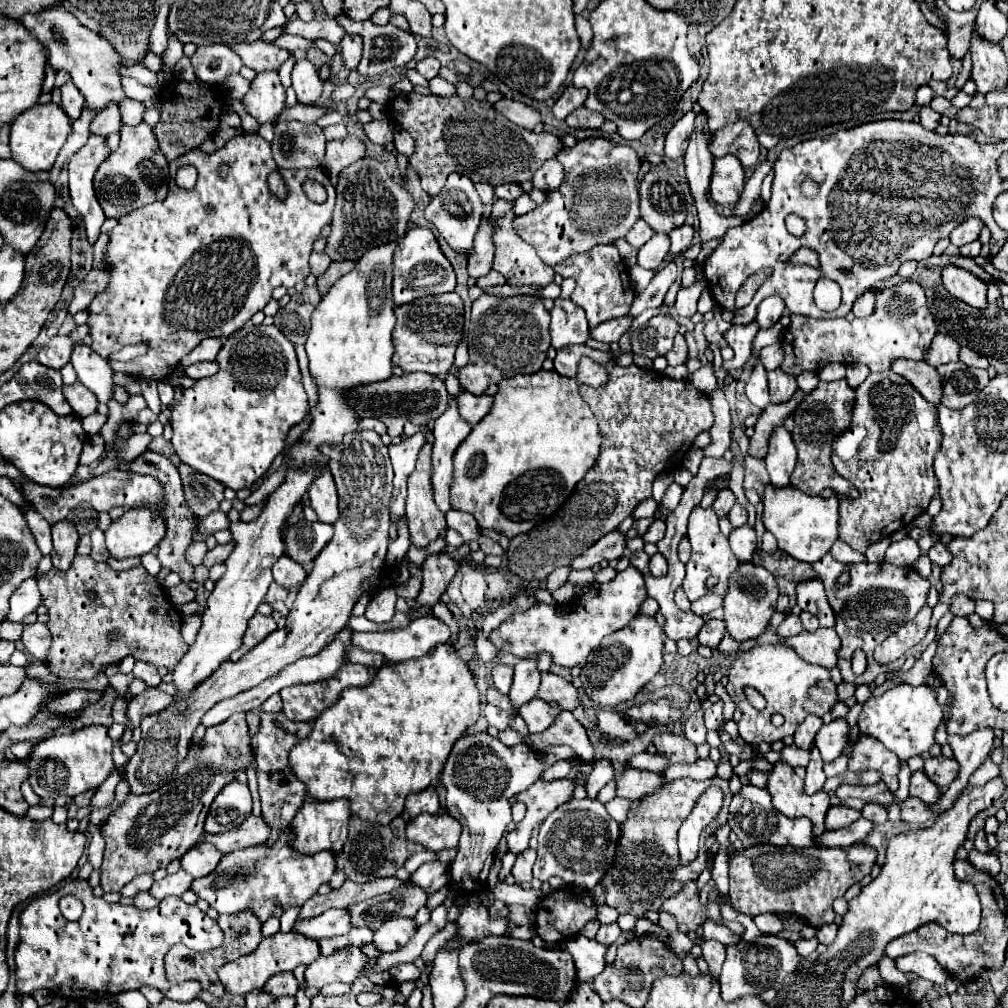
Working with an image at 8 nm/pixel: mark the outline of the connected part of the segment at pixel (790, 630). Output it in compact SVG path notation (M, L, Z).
M787 613L785 621L777 627L779 637L793 637L793 635L799 635L801 631L803 631L801 619L799 619L799 615L793 615L793 613Z

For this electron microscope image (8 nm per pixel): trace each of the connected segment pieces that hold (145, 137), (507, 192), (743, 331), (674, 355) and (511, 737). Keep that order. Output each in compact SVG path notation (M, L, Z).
M141 123L137 127L121 129L121 143L117 151L111 153L95 173L95 191L105 215L111 219L119 219L129 211L143 207L145 203L163 199L167 195L167 181L169 181L167 159L159 149L153 127Z
M505 183L505 185L497 185L495 187L495 195L499 199L507 199L507 201L515 201L521 193L523 193L523 189L517 183Z
M749 323L749 325L733 325L723 337L729 343L729 347L735 351L735 359L731 361L733 367L731 369L741 369L747 359L751 357L751 341L757 335L759 325L757 323Z
M677 335L677 337L675 337L675 345L673 345L673 349L667 353L667 361L669 361L671 367L681 365L681 363L687 361L687 345L685 345L683 335Z
M505 729L505 731L499 733L497 739L499 739L501 743L505 743L505 745L519 745L519 743L523 741L523 735L517 733L515 729Z

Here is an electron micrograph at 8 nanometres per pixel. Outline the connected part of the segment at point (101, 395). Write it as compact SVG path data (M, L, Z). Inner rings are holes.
M85 343L73 345L71 363L79 375L79 381L95 391L99 403L107 403L113 391L113 371L109 363Z

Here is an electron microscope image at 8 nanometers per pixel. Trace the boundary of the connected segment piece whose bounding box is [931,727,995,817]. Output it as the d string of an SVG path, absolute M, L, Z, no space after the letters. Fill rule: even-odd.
M987 727L981 731L973 731L971 735L959 737L959 735L949 735L949 745L953 749L953 755L957 759L957 763L961 765L961 771L955 779L955 783L951 783L949 789L943 791L939 803L931 805L935 817L941 811L947 811L947 807L951 807L951 803L959 797L959 791L963 791L963 787L967 787L967 779L969 775L987 759L987 755L991 753L991 745L995 739L995 729Z

